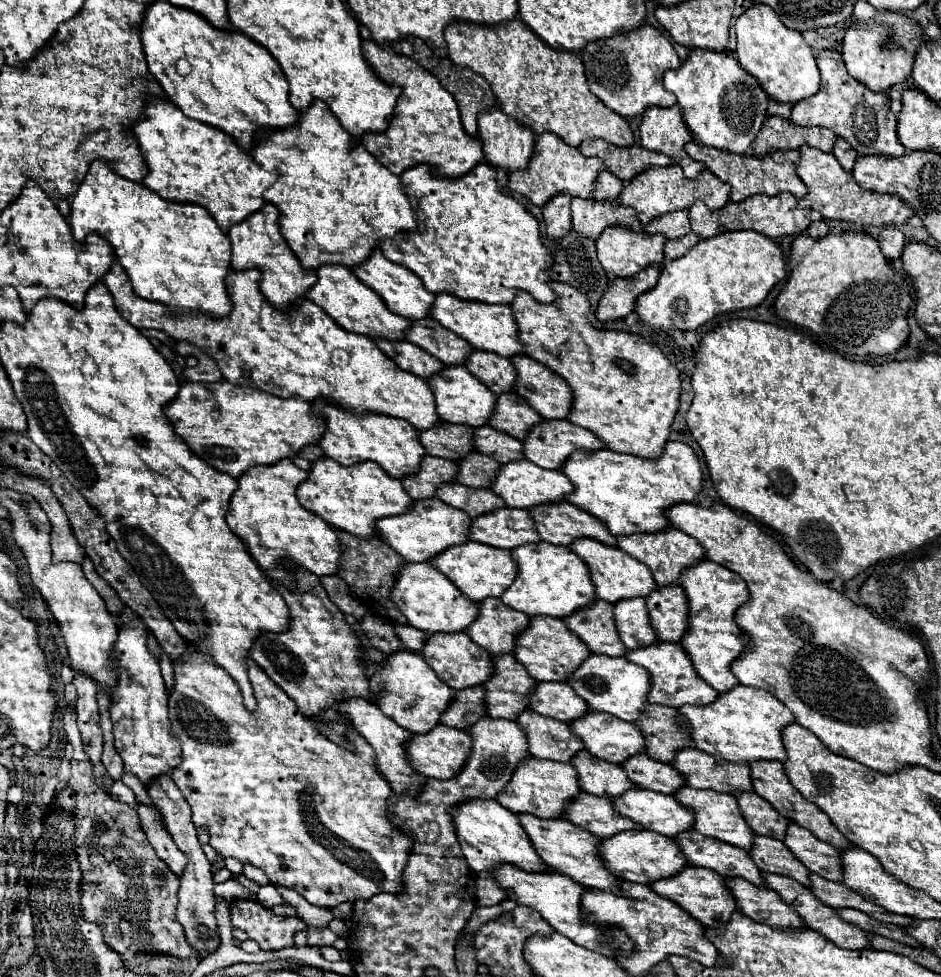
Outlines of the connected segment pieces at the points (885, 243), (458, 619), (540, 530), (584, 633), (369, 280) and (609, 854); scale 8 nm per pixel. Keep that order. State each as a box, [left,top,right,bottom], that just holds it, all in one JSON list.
[[877,228,905,260],[391,562,477,632],[529,502,615,546],[563,598,625,656],[353,248,433,320],[599,830,689,884]]

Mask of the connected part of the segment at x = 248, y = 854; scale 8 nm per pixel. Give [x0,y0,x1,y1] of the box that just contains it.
[169,644,413,908]

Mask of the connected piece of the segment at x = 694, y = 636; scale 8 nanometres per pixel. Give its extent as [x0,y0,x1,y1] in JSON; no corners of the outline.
[679,560,749,692]

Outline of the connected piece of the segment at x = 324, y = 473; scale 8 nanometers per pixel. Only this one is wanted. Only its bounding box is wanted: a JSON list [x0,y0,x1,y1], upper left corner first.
[297,456,411,538]

